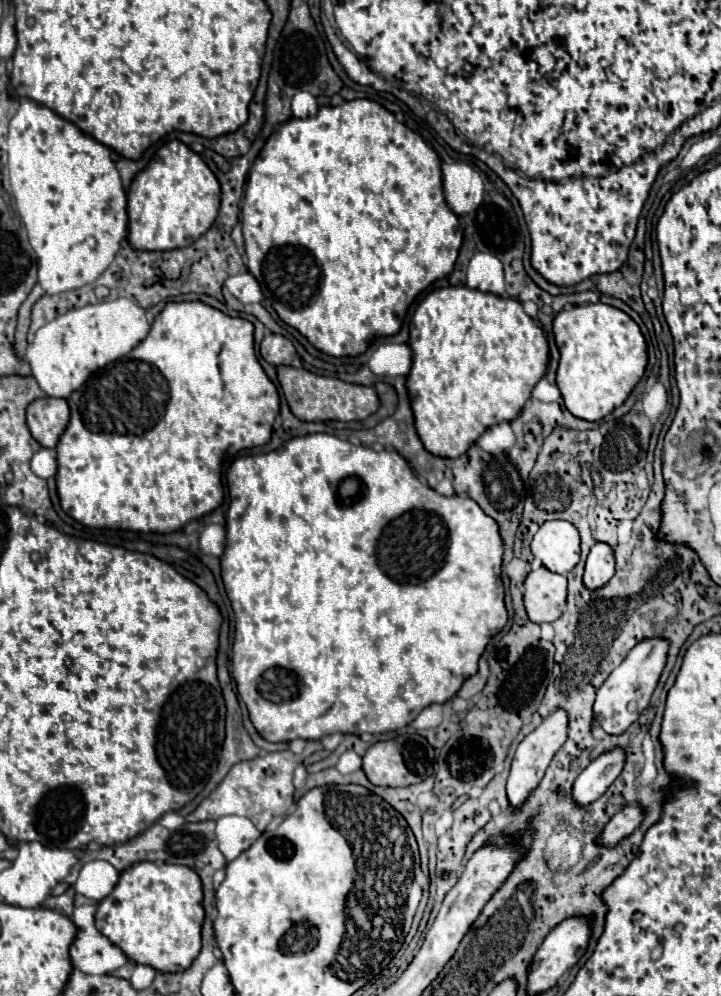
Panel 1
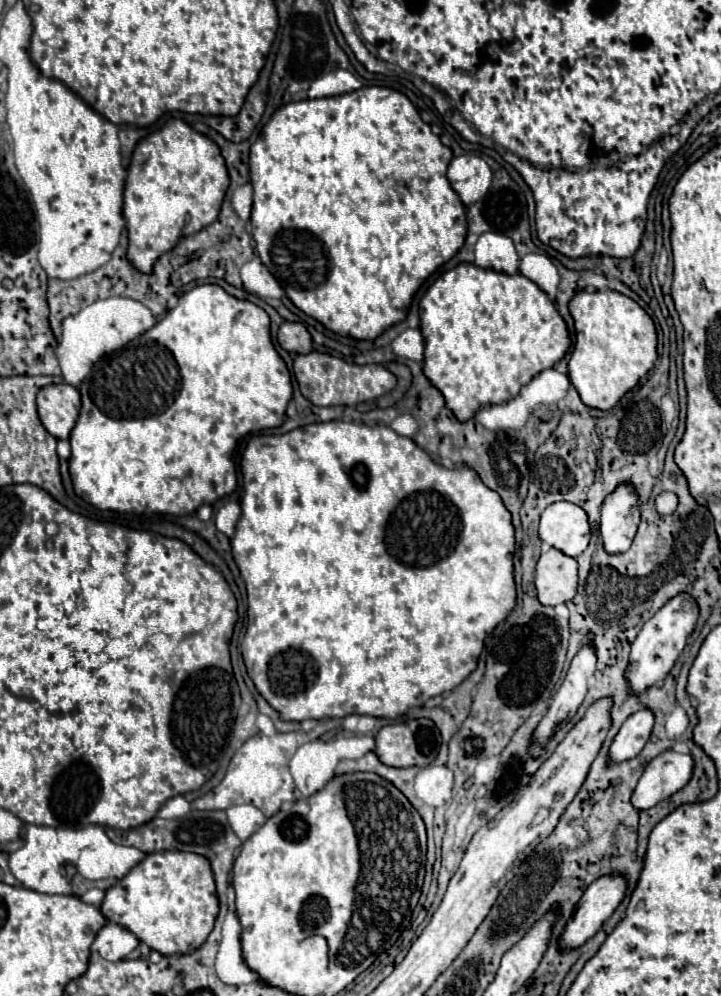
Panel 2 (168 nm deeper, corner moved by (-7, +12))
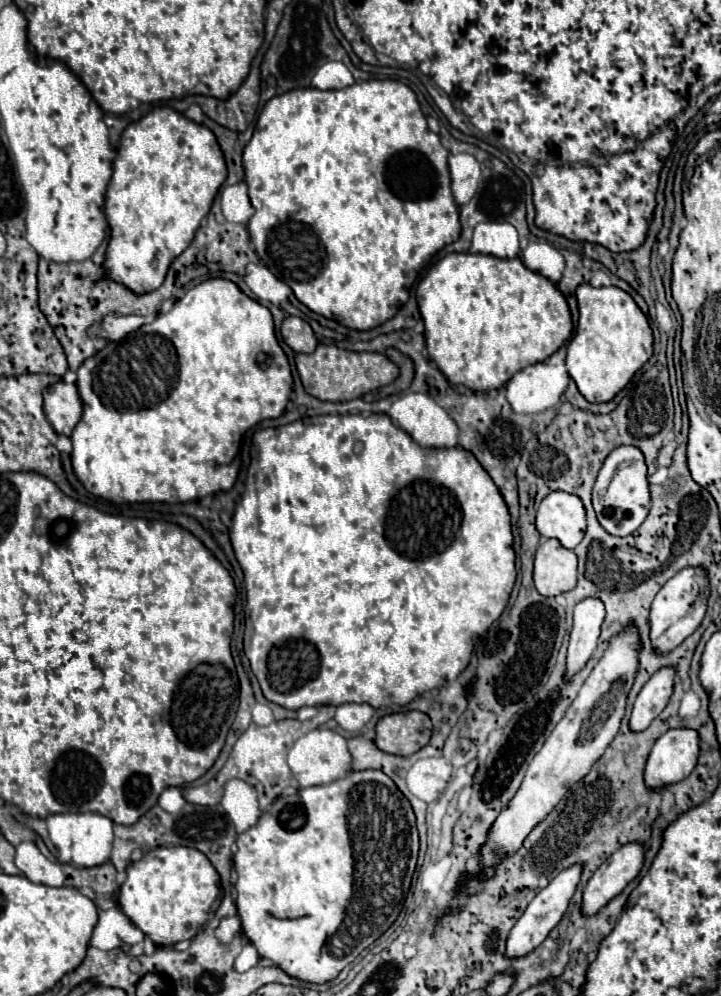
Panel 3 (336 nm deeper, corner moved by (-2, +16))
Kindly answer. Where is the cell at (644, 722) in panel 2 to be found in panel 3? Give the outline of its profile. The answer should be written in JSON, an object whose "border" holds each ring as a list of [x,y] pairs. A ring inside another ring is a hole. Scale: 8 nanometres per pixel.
{"border":[[[663,668],[651,676],[651,680],[641,688],[641,692],[635,698],[629,718],[631,732],[643,732],[653,722],[653,718],[661,714],[661,710],[671,698],[673,682],[675,682],[673,668]]]}

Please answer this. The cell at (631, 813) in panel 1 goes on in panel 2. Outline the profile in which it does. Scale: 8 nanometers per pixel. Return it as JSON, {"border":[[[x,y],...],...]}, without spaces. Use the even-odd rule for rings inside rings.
{"border":[[[664,750],[654,760],[648,762],[636,790],[632,804],[638,810],[656,806],[660,800],[670,798],[682,790],[692,778],[694,760],[690,754],[680,754],[674,750]]]}

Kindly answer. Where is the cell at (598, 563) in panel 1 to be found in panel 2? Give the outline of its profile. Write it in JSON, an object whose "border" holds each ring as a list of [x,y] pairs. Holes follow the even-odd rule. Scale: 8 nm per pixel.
{"border":[[[618,484],[602,502],[600,534],[610,554],[626,552],[640,524],[640,498],[632,484]]]}

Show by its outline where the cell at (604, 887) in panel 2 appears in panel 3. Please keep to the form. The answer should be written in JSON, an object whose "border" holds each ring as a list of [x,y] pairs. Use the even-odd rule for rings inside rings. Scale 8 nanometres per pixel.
{"border":[[[625,844],[615,854],[611,854],[589,878],[583,890],[581,914],[593,916],[613,896],[621,894],[623,888],[639,874],[645,858],[645,848],[641,844]]]}

